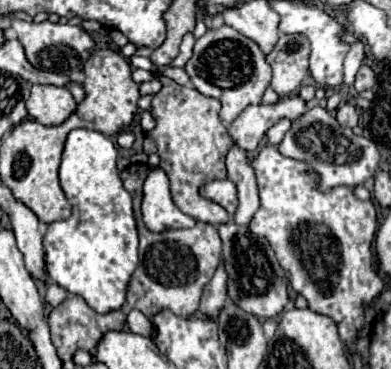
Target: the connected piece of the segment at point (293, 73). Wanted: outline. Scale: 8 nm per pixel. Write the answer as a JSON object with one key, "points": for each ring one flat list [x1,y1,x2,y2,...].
{"points":[[282,34,276,48,266,56,272,66,272,82,270,88,280,96,288,96,294,92,304,76,308,74,308,54,310,44,300,34]]}

